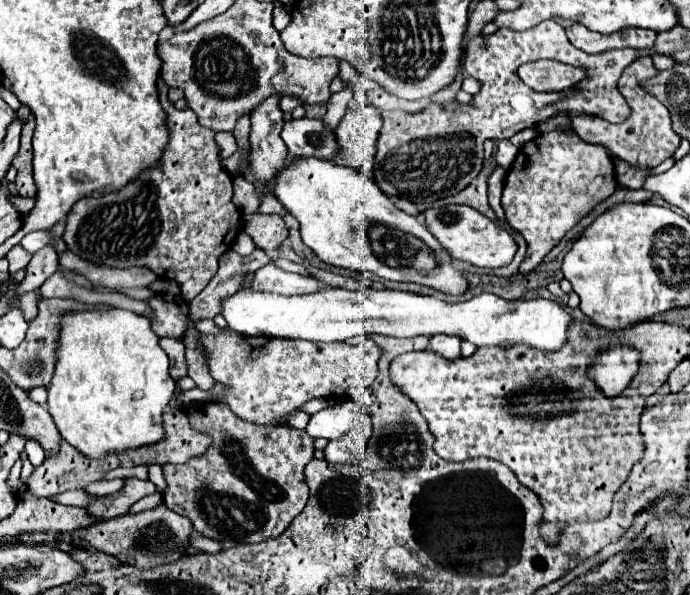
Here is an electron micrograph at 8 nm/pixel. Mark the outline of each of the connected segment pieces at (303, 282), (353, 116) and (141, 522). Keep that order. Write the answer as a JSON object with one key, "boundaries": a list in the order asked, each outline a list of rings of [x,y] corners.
{"boundaries":[[[[270,263],[256,271],[252,289],[264,293],[278,293],[278,295],[308,295],[312,291],[318,291],[320,283],[310,275],[286,273]]],[[[352,103],[346,109],[344,119],[336,127],[340,153],[334,163],[348,165],[354,169],[362,167],[364,163],[372,165],[380,127],[380,109],[364,103]]],[[[160,503],[158,507],[140,511],[136,515],[120,515],[116,519],[96,523],[88,529],[80,529],[70,535],[58,535],[58,539],[72,541],[72,543],[86,541],[88,545],[96,547],[98,551],[114,555],[122,563],[132,563],[140,569],[146,569],[146,567],[156,567],[156,565],[164,565],[164,563],[174,563],[176,559],[186,555],[190,551],[190,547],[188,547],[190,533],[192,533],[192,523],[186,517],[176,515],[164,503]]]]}

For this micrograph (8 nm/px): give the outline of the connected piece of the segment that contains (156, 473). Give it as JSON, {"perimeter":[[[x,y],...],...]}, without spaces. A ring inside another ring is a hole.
{"perimeter":[[[148,465],[150,471],[150,481],[156,485],[158,493],[164,491],[164,477],[162,477],[162,467],[160,465]]]}

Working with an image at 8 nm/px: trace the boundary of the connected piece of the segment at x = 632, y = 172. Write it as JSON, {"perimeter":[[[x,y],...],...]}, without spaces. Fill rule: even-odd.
{"perimeter":[[[616,157],[614,161],[616,167],[616,179],[620,185],[630,187],[630,189],[638,189],[642,187],[642,183],[650,177],[650,169],[642,169],[642,167],[632,167],[628,163],[624,163],[622,159]]]}

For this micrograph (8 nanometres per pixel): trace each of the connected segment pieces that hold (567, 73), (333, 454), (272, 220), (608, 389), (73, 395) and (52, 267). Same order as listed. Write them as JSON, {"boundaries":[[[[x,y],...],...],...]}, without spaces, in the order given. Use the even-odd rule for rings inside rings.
{"boundaries":[[[[550,59],[524,63],[518,69],[518,77],[536,91],[564,91],[580,83],[586,75],[586,69],[572,67],[566,63],[556,63]]],[[[364,413],[364,419],[356,419],[354,427],[340,439],[328,441],[324,449],[324,459],[330,463],[360,463],[366,443],[372,435],[370,415]]],[[[252,213],[242,217],[242,229],[254,239],[256,247],[264,251],[278,249],[284,239],[288,239],[288,225],[282,215]]],[[[628,345],[608,347],[592,365],[588,375],[596,381],[596,385],[604,391],[604,395],[614,397],[624,391],[624,387],[632,381],[638,369],[640,355],[636,349]]],[[[110,307],[66,311],[60,321],[54,349],[56,367],[48,385],[48,413],[54,417],[60,435],[90,457],[122,453],[160,441],[164,437],[162,411],[170,403],[176,383],[168,373],[168,355],[160,347],[160,337],[152,331],[150,319],[128,309]]],[[[46,245],[40,251],[36,251],[32,255],[32,261],[28,263],[28,275],[24,277],[24,281],[20,283],[20,291],[32,291],[32,289],[40,289],[40,285],[56,273],[58,267],[58,255],[54,245]]]]}

